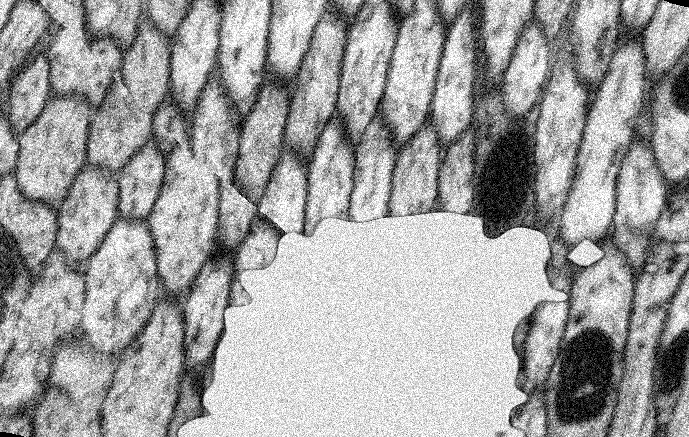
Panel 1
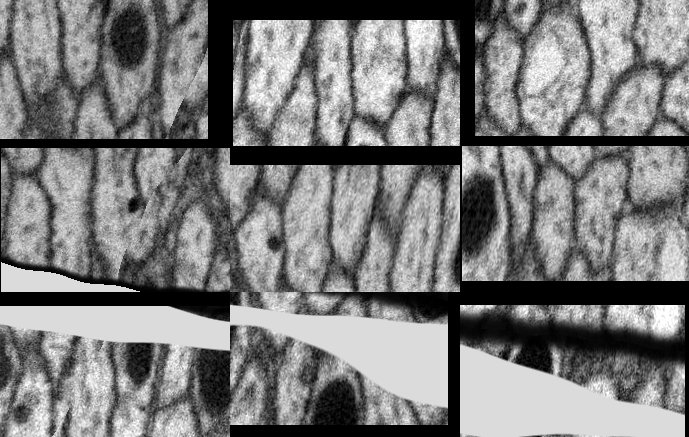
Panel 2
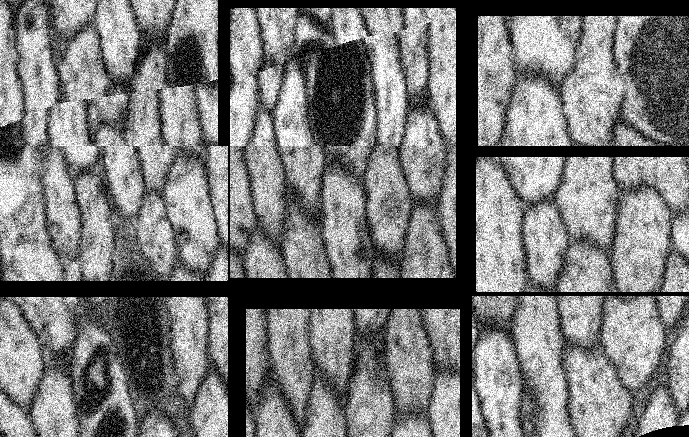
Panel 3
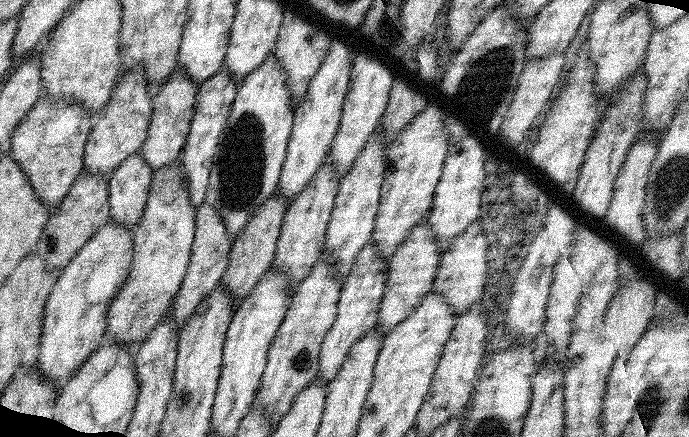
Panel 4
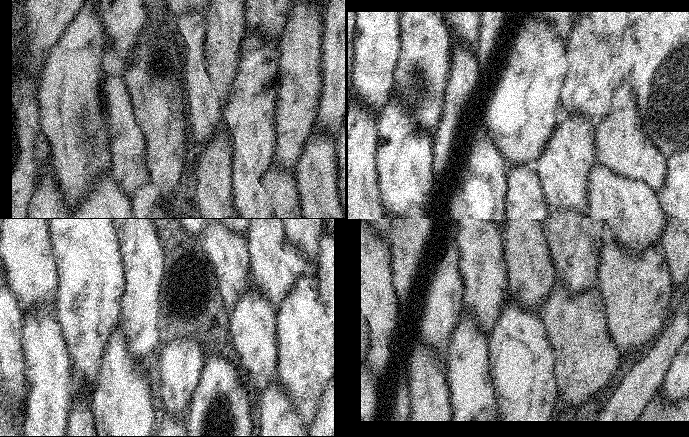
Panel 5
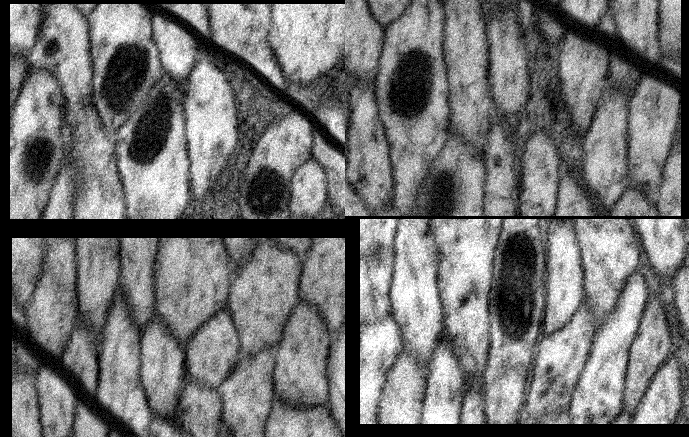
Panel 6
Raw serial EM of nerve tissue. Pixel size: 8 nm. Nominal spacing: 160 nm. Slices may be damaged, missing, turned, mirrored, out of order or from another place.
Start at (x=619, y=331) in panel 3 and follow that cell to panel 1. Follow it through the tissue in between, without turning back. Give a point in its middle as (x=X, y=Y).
(x=79, y=59)

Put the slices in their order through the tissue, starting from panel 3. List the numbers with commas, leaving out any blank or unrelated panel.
3, 1, 5, 4, 2, 6

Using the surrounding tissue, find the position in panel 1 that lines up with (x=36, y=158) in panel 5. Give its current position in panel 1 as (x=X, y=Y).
(x=632, y=362)

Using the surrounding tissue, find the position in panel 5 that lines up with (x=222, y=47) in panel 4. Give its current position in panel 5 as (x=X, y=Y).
(x=498, y=302)

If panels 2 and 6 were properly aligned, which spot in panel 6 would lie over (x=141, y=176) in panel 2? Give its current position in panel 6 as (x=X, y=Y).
(x=489, y=125)

